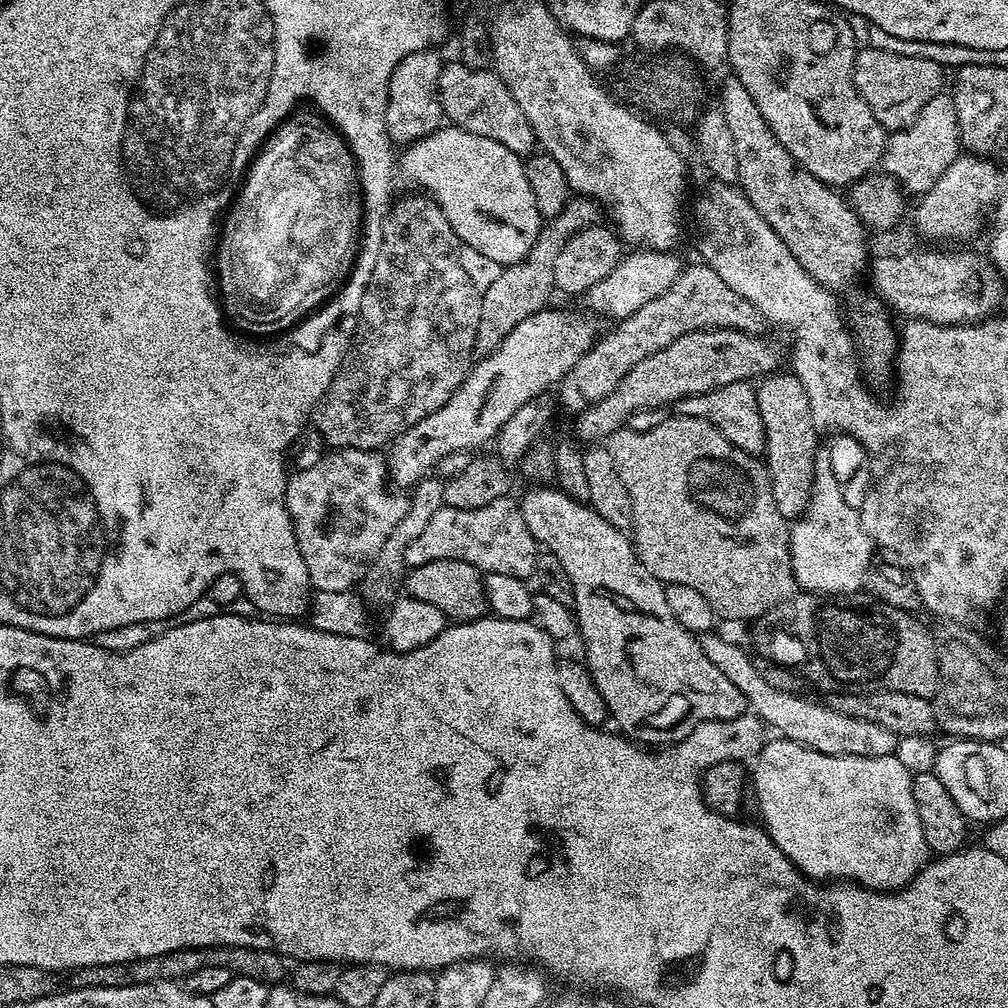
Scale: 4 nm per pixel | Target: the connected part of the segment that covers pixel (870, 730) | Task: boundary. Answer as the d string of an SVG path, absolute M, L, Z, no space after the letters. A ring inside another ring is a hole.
M718 632L703 633L699 637L699 642L700 651L706 654L706 658L710 659L710 662L714 663L714 666L721 670L722 674L725 674L726 678L742 692L749 711L764 721L767 727L776 728L781 737L798 741L804 747L818 750L822 754L830 754L832 757L886 757L895 755L899 737L886 727L875 725L874 722L869 722L866 719L851 718L850 715L839 714L839 712L821 701L818 703L806 699L805 695L776 690L774 686L766 682L759 670L759 665L756 662L753 663L740 647L718 635Z

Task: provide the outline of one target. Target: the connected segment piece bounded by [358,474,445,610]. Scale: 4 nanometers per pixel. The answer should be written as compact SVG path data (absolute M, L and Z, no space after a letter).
M429 474L411 489L408 509L402 522L398 522L398 526L394 526L394 531L390 534L390 538L386 538L382 550L378 550L378 558L374 558L374 562L366 570L364 579L358 585L358 595L369 609L387 609L401 595L406 575L404 555L410 542L414 542L414 538L418 538L418 534L422 534L422 530L426 530L426 526L434 523L438 510L445 507L444 486L445 481L439 475Z

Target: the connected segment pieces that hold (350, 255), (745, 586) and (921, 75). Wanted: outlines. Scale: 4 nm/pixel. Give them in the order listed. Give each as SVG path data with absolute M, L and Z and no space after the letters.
M319 115L316 116L300 116L297 120L289 118L269 135L266 143L259 149L258 155L251 161L234 199L223 217L222 231L218 236L218 251L214 256L214 276L218 281L218 300L222 305L223 315L232 316L233 325L245 324L248 328L261 328L264 334L279 333L289 327L293 318L311 313L317 306L323 305L333 295L334 288L331 288L331 284L339 285L352 271L358 245L362 239L360 173L356 158L352 155L352 149L348 147L347 140L336 131L331 123L325 122Z
M669 415L658 426L654 426L645 432L639 432L630 427L623 427L610 434L606 441L606 447L610 458L614 458L614 466L618 470L618 478L622 478L622 486L626 486L626 494L630 494L630 506L632 507L632 526L630 539L635 547L638 558L654 578L658 578L661 584L681 584L690 586L710 602L717 617L724 620L752 620L759 621L761 616L767 614L771 608L776 608L786 600L797 595L798 585L796 575L792 569L792 538L790 535L789 521L782 514L778 514L778 506L774 506L774 494L770 490L770 478L768 469L757 457L738 450L727 440L710 421L693 416Z
M869 46L859 49L852 64L852 81L856 93L870 106L874 118L886 130L909 128L918 118L922 106L930 98L941 95L944 84L944 72L936 60L927 60L924 56L903 56L900 52L887 52L884 48Z

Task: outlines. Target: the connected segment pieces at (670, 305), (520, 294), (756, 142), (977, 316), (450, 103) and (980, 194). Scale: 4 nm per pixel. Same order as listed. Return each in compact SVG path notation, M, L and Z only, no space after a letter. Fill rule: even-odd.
M696 262L693 268L685 267L678 279L665 292L658 294L642 310L634 310L625 320L619 321L608 333L601 335L582 358L572 367L570 380L576 383L584 402L595 402L606 398L614 390L614 386L642 358L650 358L650 354L658 354L674 338L682 338L682 334L697 332L703 328L733 328L739 332L753 334L761 331L762 317L760 311L742 294L730 290L718 274L703 262Z
M572 194L569 195L566 206L558 215L543 221L530 254L526 254L526 258L519 260L517 264L505 266L502 274L498 274L498 279L481 291L476 335L477 353L487 354L494 351L502 342L502 338L506 338L506 334L510 334L510 330L518 326L518 322L530 318L530 314L543 312L549 307L551 300L548 299L556 288L554 262L558 262L558 254L562 254L562 246L566 246L566 242L574 238L574 234L599 225L603 221L600 219L605 219L605 216L605 209L589 196Z
M735 78L728 81L720 88L719 107L722 109L727 124L730 125L730 134L734 134L734 150L738 153L738 187L744 193L744 197L756 207L758 214L770 222L774 234L786 242L786 250L798 258L802 270L806 270L823 288L829 288L833 294L841 294L860 276L862 268L867 269L870 264L868 256L868 244L864 241L865 225L859 216L852 211L849 201L840 197L837 189L822 183L814 174L810 174L796 163L778 142L776 135L770 130L766 118L762 118L762 110L758 110L758 102L750 98L746 86Z
M904 252L901 256L880 256L871 261L870 273L872 272L872 288L877 297L893 313L901 312L904 318L911 318L913 320L929 320L935 324L975 324L981 320L987 320L999 313L1000 308L1004 304L1004 284L1006 284L1005 277L1000 275L1000 271L997 270L996 265L992 263L991 259L987 255L981 254L979 256L976 252Z
M448 62L440 71L438 86L442 110L455 127L482 138L494 138L494 142L502 142L502 146L511 152L528 154L537 147L536 135L526 114L522 114L522 106L514 102L514 94L510 94L506 82L502 82L495 71L487 68L470 69L464 62Z
M961 154L946 166L938 182L919 197L916 228L928 240L968 240L980 232L988 207L1000 196L1000 172L991 159Z

